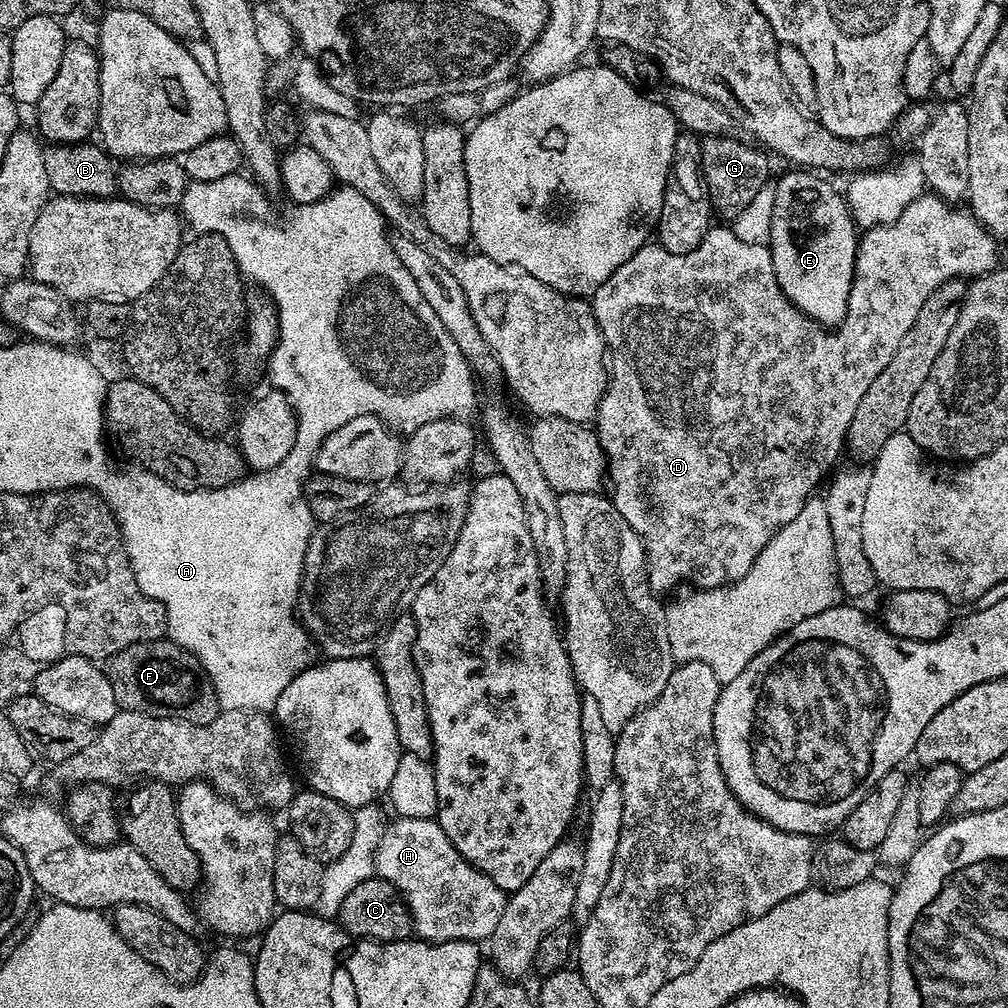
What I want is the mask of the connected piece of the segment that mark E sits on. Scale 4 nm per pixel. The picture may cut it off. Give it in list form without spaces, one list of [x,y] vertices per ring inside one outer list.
[[[788,170],[774,184],[774,214],[770,218],[770,238],[774,274],[782,294],[815,324],[832,330],[843,320],[848,309],[849,288],[856,269],[858,227],[848,212],[845,197],[823,175],[812,170]]]

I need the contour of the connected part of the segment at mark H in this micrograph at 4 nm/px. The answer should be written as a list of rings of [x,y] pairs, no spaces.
[[[404,817],[394,819],[384,829],[382,838],[376,847],[375,875],[390,882],[400,891],[400,895],[412,912],[412,926],[415,935],[429,944],[454,942],[455,940],[487,941],[502,918],[506,893],[496,886],[484,872],[480,872],[469,860],[464,858],[446,838],[442,826],[435,819]]]

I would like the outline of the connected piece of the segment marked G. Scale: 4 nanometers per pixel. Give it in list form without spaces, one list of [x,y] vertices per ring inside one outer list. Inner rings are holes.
[[[705,136],[700,146],[700,170],[708,187],[708,197],[712,203],[713,213],[717,217],[734,218],[754,202],[754,194],[768,183],[768,160],[759,147],[734,137]]]

